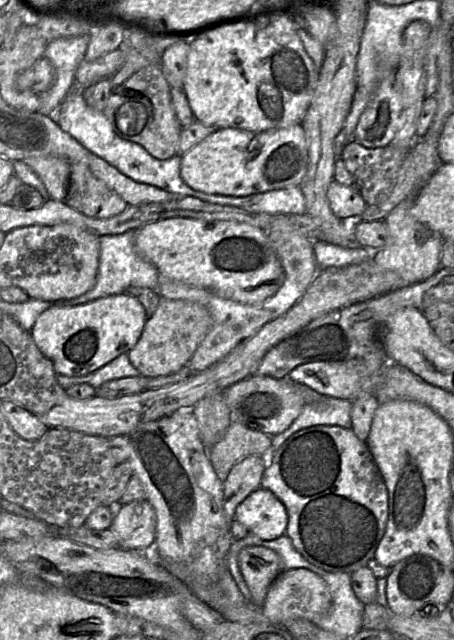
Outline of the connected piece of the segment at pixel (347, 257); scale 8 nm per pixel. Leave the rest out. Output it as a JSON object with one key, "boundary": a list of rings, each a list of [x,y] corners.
{"boundary":[[[321,240],[314,241],[314,252],[320,268],[347,266],[374,260],[374,252],[380,248],[355,248],[337,246]]]}

